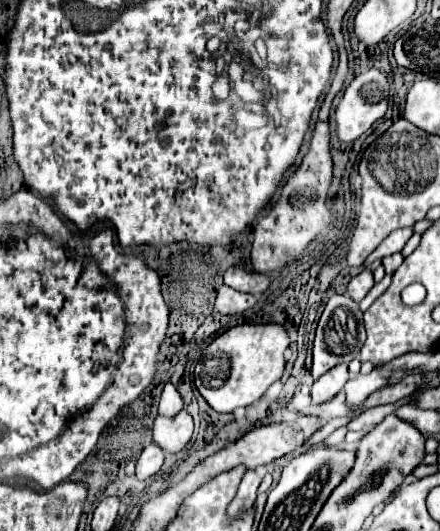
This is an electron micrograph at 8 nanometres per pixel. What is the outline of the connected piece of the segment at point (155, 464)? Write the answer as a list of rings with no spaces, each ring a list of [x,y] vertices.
[[[155,443],[147,445],[143,449],[143,453],[139,455],[139,459],[137,459],[137,471],[135,471],[135,475],[139,479],[153,477],[161,469],[163,459],[165,459],[165,453],[163,453],[163,449],[159,449],[159,445],[155,445]]]

